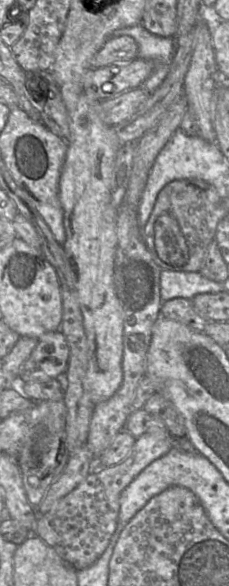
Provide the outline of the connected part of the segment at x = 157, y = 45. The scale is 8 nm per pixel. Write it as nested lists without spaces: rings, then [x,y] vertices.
[[[143,23],[118,29],[117,31],[114,32],[113,36],[118,35],[129,35],[133,37],[138,44],[138,57],[153,60],[156,63],[154,71],[141,86],[148,93],[150,94],[153,93],[161,86],[161,84],[163,83],[163,81],[165,80],[165,78],[169,73],[170,65],[173,61],[173,55],[175,52],[175,37],[163,37],[155,35],[150,31],[148,31],[144,27]]]

